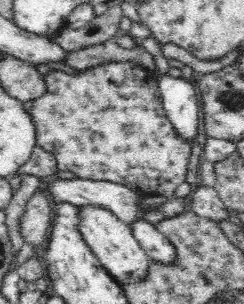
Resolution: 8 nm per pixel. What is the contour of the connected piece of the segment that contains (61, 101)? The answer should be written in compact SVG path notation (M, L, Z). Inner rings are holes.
M106 61L100 67L80 70L76 74L51 70L44 78L46 93L24 105L35 121L37 145L54 153L60 171L72 171L84 180L119 182L138 194L155 198L175 196L176 189L186 179L192 143L167 117L152 72L131 63Z

